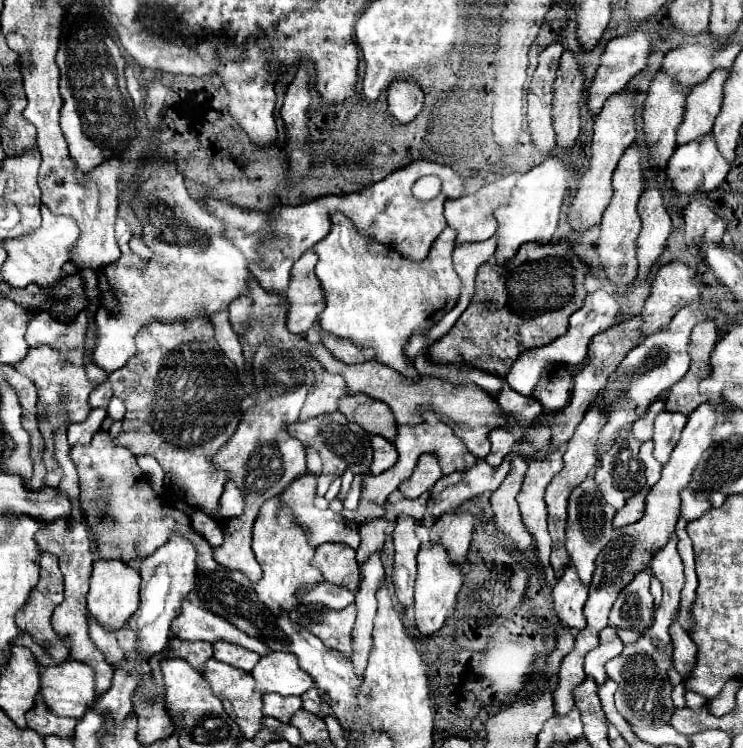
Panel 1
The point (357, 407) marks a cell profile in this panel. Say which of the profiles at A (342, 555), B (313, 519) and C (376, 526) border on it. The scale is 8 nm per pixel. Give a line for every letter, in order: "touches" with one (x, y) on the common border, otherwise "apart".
A: apart
B: apart
C: apart

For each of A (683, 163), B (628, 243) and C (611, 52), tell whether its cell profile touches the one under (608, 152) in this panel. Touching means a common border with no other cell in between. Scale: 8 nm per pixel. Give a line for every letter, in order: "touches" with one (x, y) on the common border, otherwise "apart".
A: apart
B: touches (611, 183)
C: touches (606, 101)

